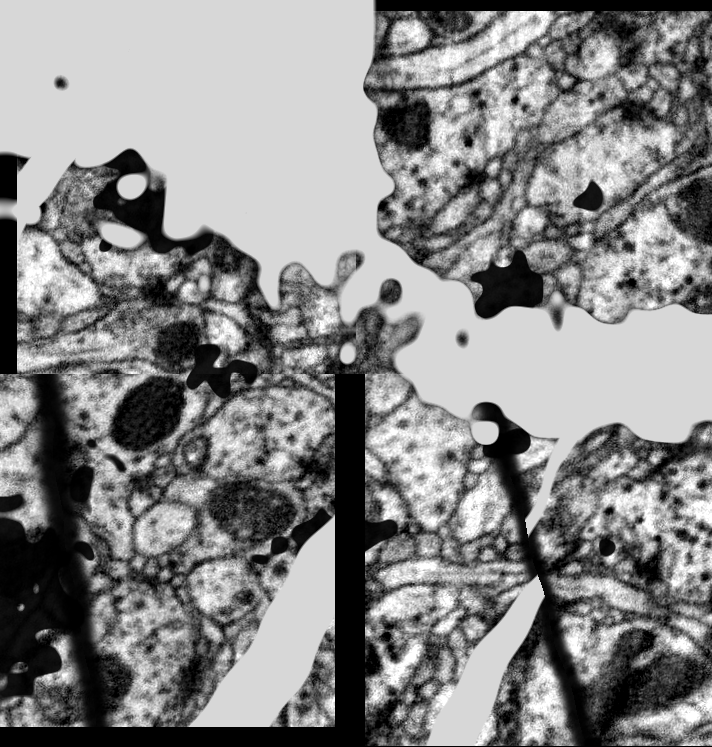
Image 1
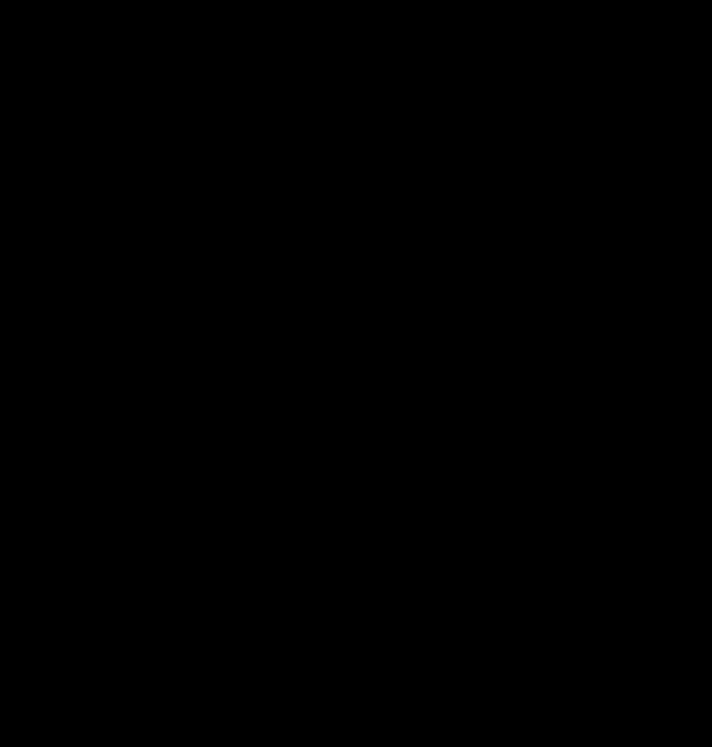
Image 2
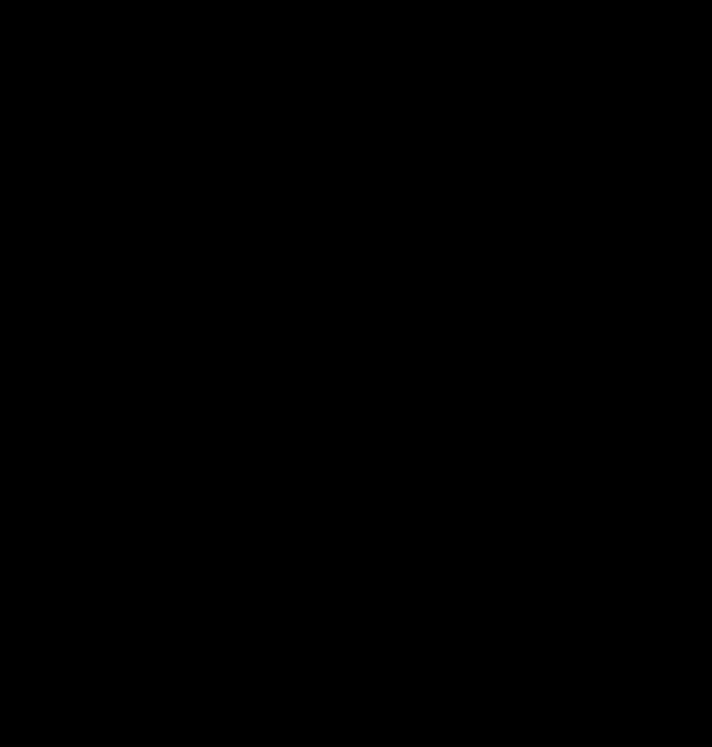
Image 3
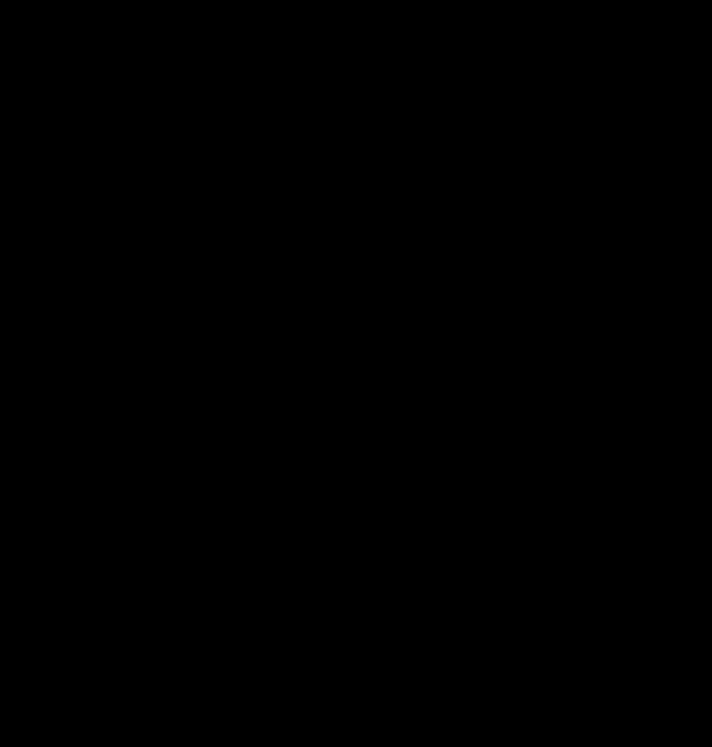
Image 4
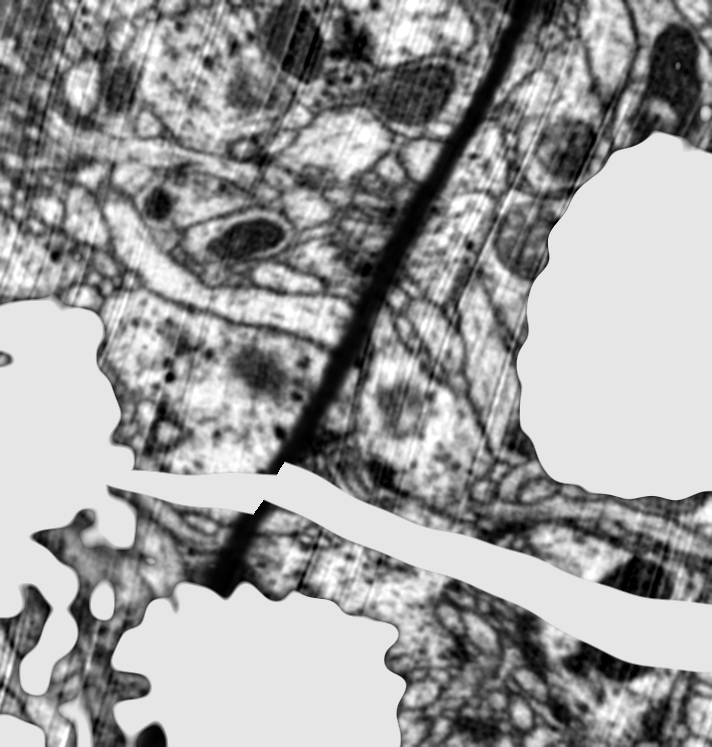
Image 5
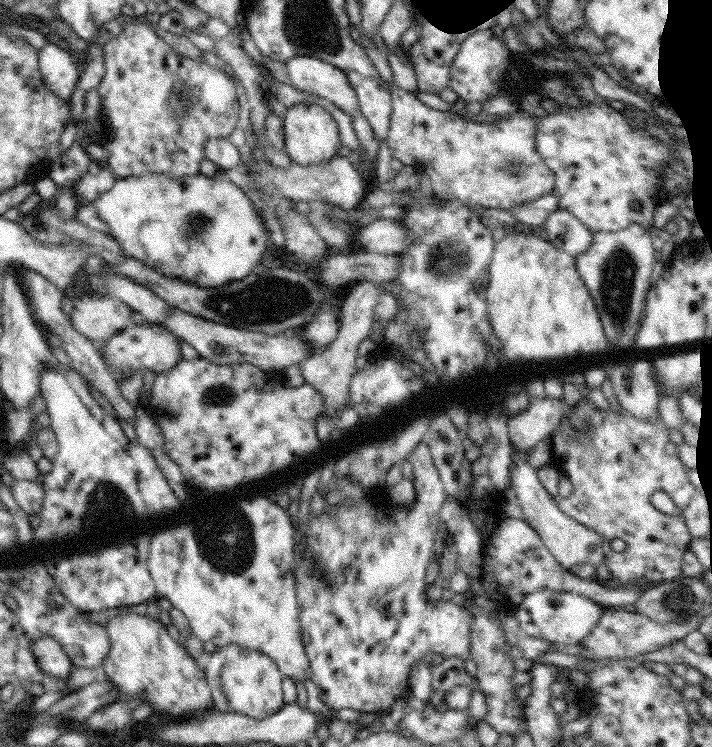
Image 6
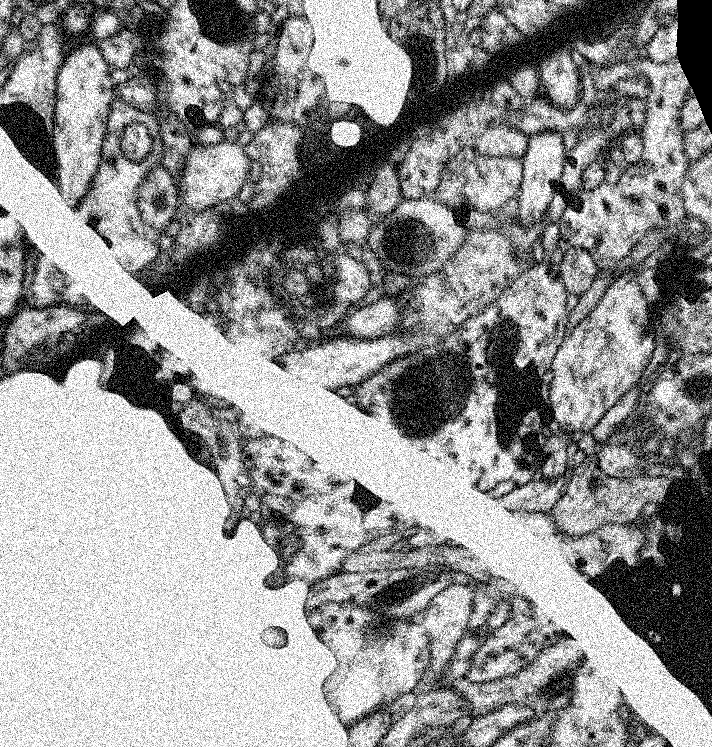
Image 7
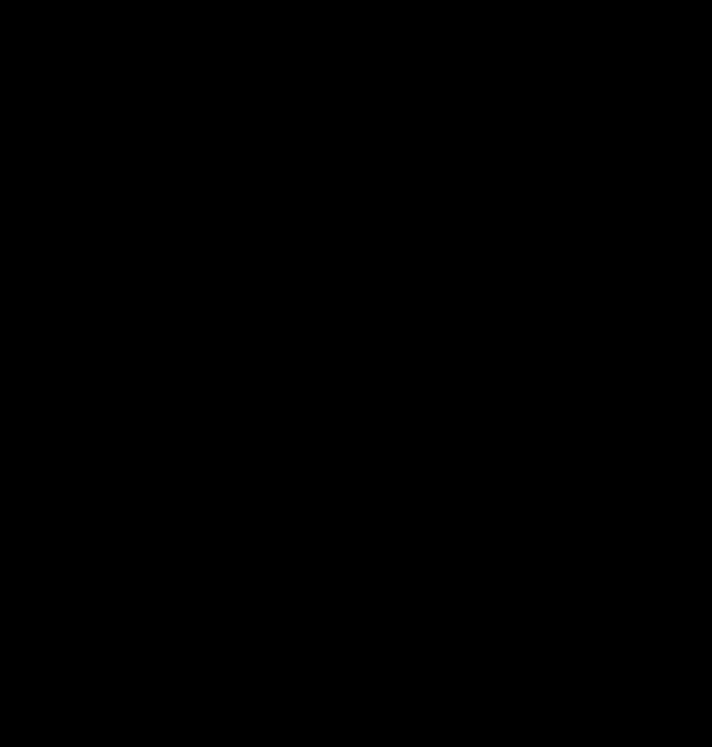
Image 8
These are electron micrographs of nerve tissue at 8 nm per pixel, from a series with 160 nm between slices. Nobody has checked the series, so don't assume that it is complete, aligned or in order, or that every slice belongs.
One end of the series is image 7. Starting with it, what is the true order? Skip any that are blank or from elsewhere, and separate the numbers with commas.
7, 5, 1, 6

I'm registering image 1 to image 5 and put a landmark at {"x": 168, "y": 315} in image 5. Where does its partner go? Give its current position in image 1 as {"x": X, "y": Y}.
{"x": 484, "y": 80}

